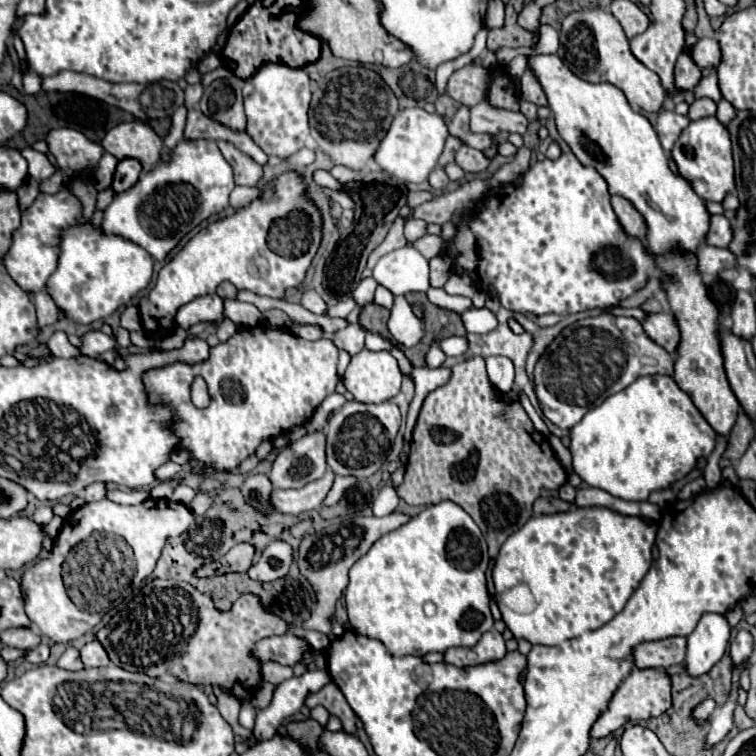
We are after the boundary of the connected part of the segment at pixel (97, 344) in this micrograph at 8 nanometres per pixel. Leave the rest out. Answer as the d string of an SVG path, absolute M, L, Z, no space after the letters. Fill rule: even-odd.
M91 331L83 337L83 345L81 345L81 353L87 357L99 357L101 353L109 351L115 347L115 339L107 337L101 331Z

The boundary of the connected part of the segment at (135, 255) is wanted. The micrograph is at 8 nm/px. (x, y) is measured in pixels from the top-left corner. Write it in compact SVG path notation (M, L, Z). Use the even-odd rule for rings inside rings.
M75 223L61 233L59 265L47 279L45 291L57 309L77 325L91 325L97 319L111 317L119 307L147 289L153 275L153 257L137 243L119 235L105 235L93 223Z

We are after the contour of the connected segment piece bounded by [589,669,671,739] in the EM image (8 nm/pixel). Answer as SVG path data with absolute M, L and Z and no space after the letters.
M633 669L629 673L629 677L621 681L621 685L613 693L607 709L593 723L589 735L591 735L591 739L603 739L603 737L609 737L621 725L625 725L627 721L659 717L667 709L671 709L671 685L669 685L669 677L661 669Z

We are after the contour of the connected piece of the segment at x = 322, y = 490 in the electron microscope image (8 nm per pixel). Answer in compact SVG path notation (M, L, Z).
M325 471L325 475L313 483L307 483L301 489L275 489L271 495L271 503L277 511L281 513L291 513L291 515L299 515L311 509L319 509L325 501L325 495L331 491L335 481L333 471Z

